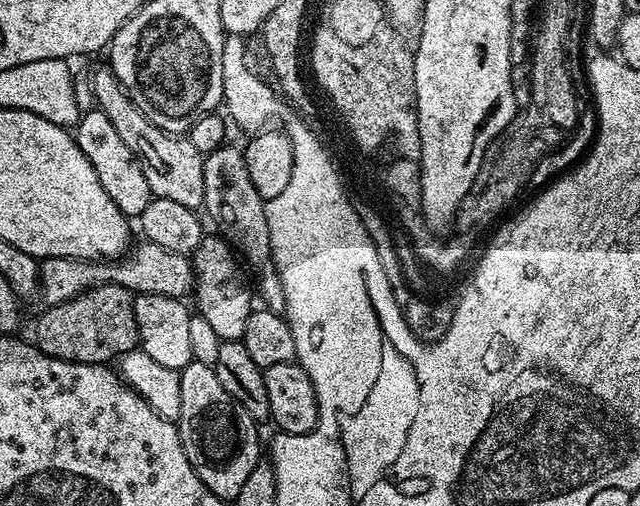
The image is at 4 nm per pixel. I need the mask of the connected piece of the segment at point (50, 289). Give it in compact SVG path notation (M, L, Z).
M143 240L132 245L122 258L87 262L84 258L44 258L39 268L39 286L43 290L44 307L56 306L94 286L124 286L135 294L160 294L170 298L190 295L195 281L192 259L174 254L157 244Z

